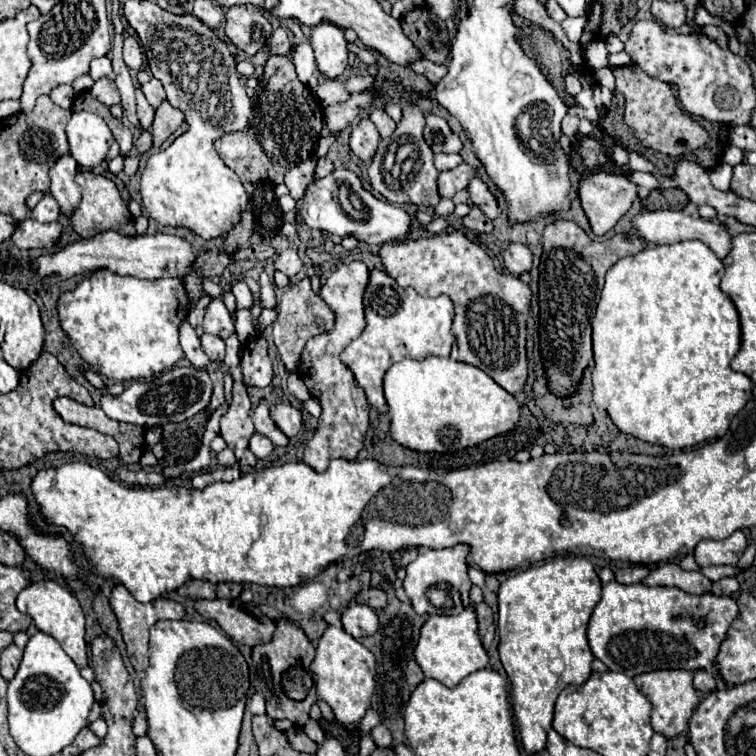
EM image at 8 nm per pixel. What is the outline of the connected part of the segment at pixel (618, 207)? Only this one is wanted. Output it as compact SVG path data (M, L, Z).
M599 172L581 178L579 196L593 232L603 236L605 232L613 230L613 226L629 212L637 200L637 192L639 186L633 184L627 176Z

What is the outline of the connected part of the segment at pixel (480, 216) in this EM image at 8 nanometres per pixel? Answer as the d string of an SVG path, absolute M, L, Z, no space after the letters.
M477 206L471 208L471 212L461 220L461 224L463 224L465 228L477 232L477 234L489 234L489 232L493 232L491 220L489 220Z

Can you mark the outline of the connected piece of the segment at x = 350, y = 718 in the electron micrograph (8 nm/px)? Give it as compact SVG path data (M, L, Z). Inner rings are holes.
M329 626L319 640L317 656L311 664L317 696L323 698L341 724L357 724L371 702L375 690L375 656L339 626Z

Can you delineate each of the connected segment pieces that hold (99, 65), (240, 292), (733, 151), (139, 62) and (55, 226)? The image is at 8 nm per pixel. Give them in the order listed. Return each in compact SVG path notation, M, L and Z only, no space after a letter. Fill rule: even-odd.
M103 56L103 58L95 58L93 62L91 62L91 72L89 72L89 76L93 78L93 80L99 80L99 78L109 78L109 80L115 80L115 72L113 72L113 68L111 68L111 60L107 58L107 56Z
M237 280L237 282L231 286L231 292L235 294L237 308L251 308L253 296L251 296L251 290L249 290L249 286L247 286L245 280Z
M729 146L729 148L725 150L725 154L723 154L723 160L725 160L727 164L731 164L731 166L737 166L737 164L743 162L743 152L741 152L737 146Z
M125 34L125 42L123 42L123 60L131 70L143 68L143 50L141 50L139 42L127 34Z
M33 218L17 224L11 240L21 250L57 250L63 226L59 222L41 224Z

